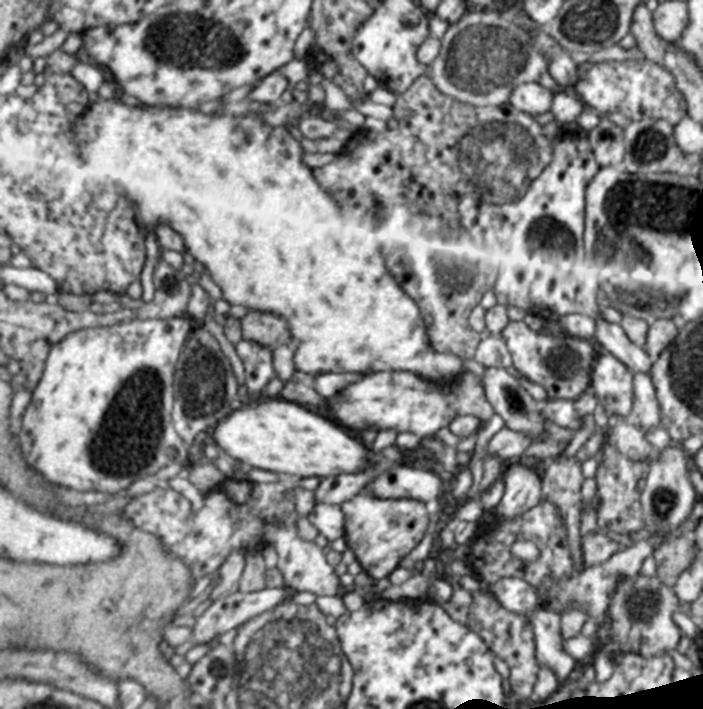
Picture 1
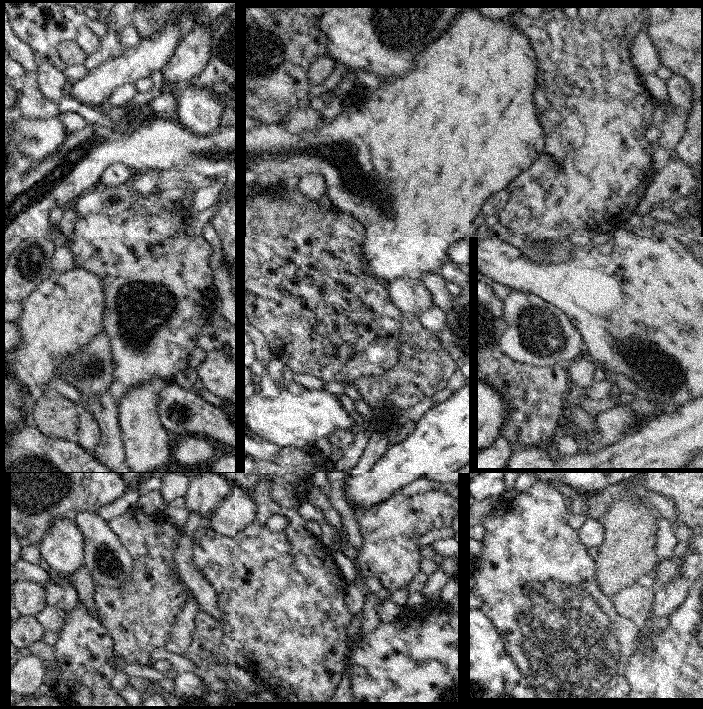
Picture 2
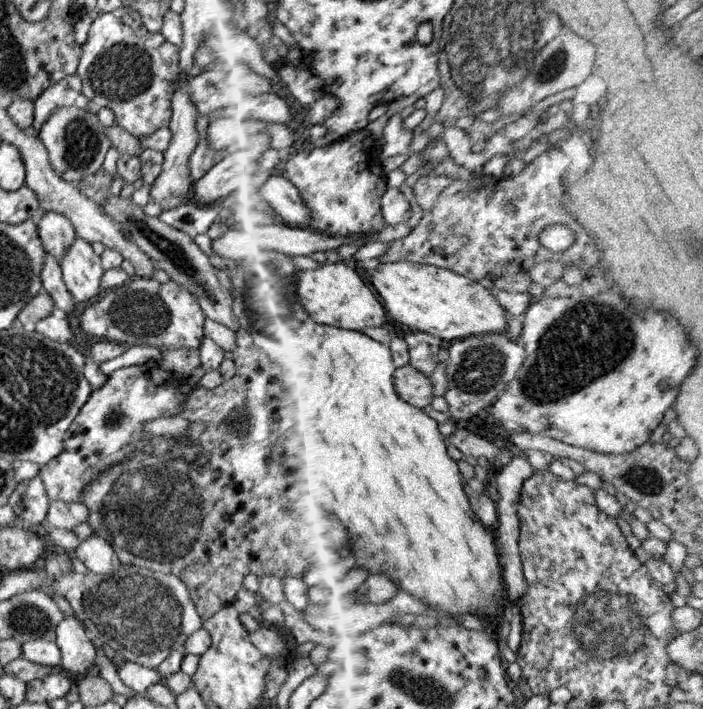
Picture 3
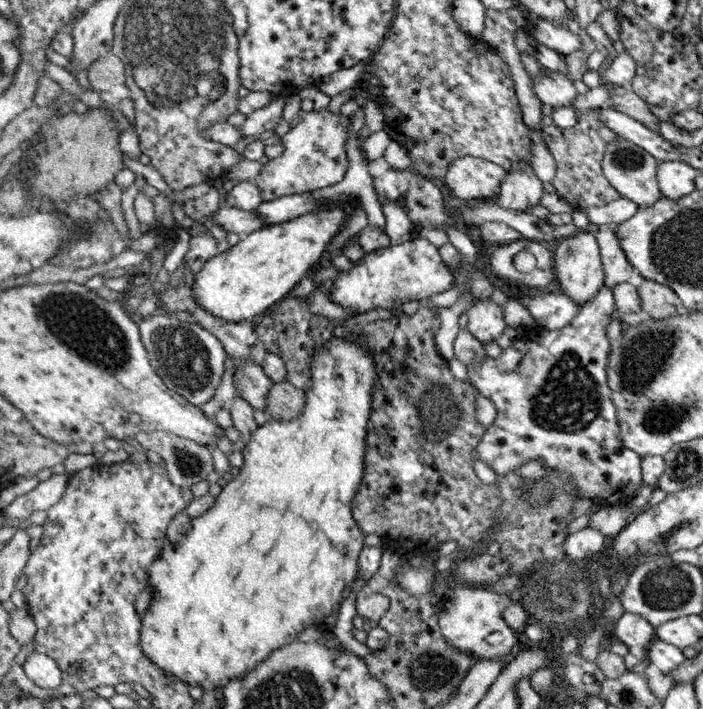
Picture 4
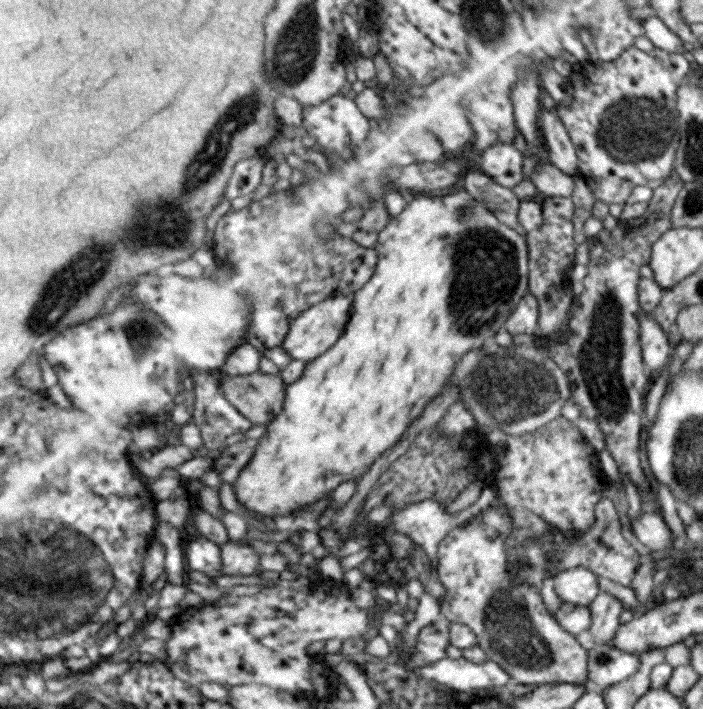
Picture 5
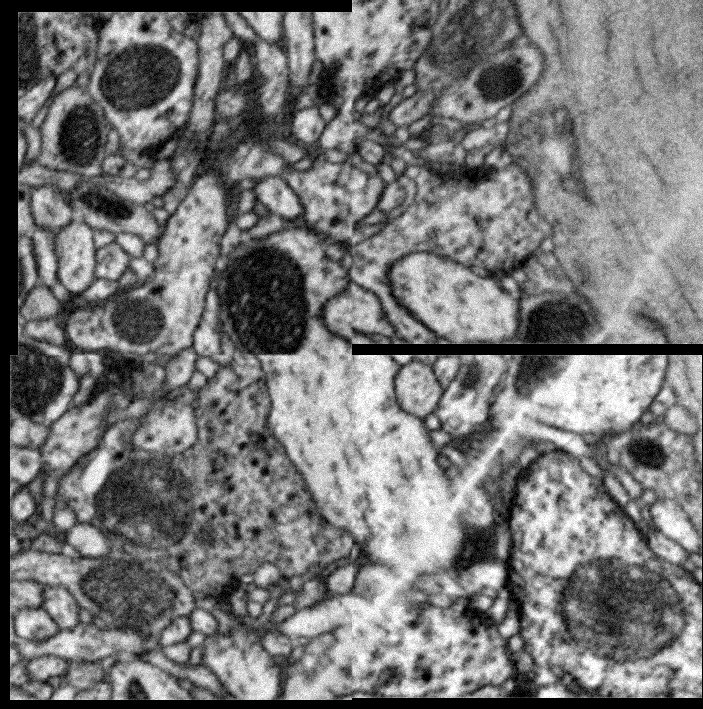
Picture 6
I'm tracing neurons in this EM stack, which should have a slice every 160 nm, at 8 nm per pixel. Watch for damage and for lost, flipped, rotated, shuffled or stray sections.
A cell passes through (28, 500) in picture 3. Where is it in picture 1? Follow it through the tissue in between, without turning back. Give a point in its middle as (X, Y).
(607, 142)

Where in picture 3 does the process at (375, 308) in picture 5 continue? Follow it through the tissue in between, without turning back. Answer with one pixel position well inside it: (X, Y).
(382, 462)

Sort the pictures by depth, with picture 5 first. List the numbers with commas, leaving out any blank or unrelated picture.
5, 6, 3, 1, 4, 2

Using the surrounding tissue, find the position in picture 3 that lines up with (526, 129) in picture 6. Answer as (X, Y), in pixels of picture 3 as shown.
(534, 125)

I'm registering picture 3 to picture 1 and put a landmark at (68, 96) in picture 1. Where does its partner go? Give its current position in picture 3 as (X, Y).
(537, 673)

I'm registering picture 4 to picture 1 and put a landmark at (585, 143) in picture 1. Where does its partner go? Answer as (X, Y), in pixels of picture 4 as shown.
(643, 481)

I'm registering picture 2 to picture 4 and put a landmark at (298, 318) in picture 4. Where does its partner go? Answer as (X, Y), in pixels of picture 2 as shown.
(417, 379)

